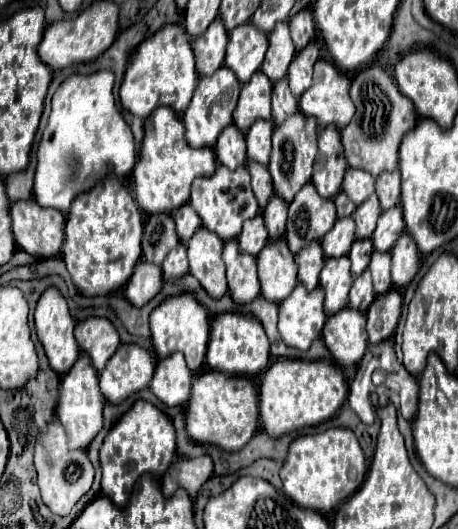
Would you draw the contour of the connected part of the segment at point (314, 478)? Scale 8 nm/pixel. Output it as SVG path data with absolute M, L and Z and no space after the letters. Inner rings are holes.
M328 429L316 435L304 435L292 441L288 457L280 469L284 493L304 509L332 513L340 503L352 497L366 475L362 447L350 429Z

